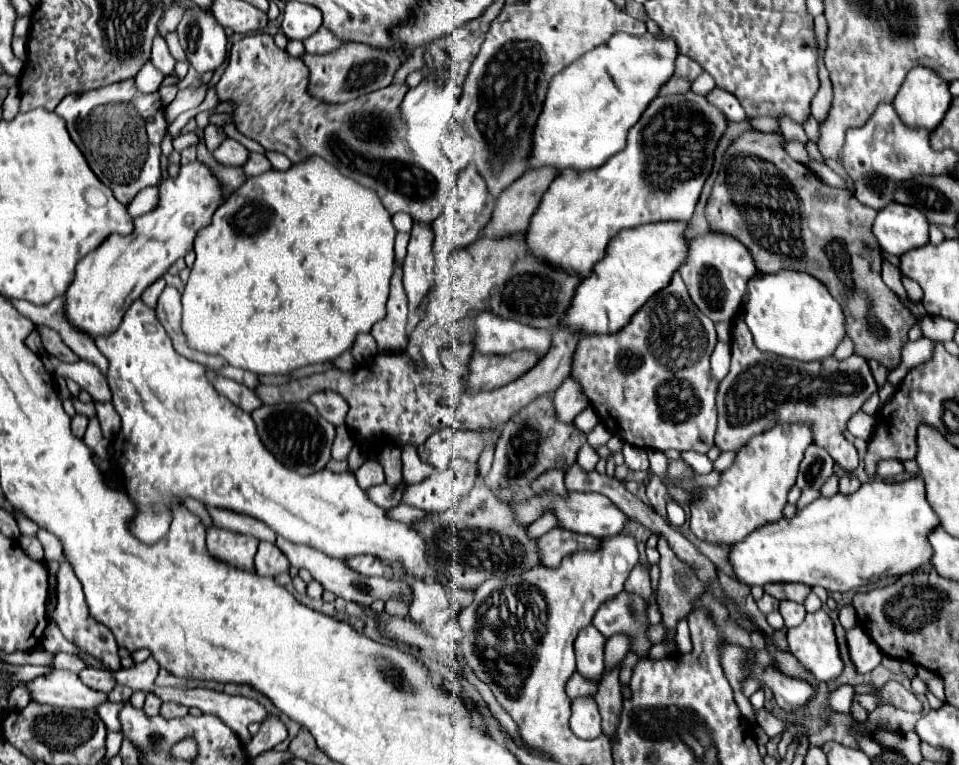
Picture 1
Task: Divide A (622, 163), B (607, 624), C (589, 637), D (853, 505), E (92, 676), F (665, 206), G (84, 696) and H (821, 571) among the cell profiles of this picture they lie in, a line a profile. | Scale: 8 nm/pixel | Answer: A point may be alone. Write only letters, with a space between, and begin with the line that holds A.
A F
B
C
D H
E
G

